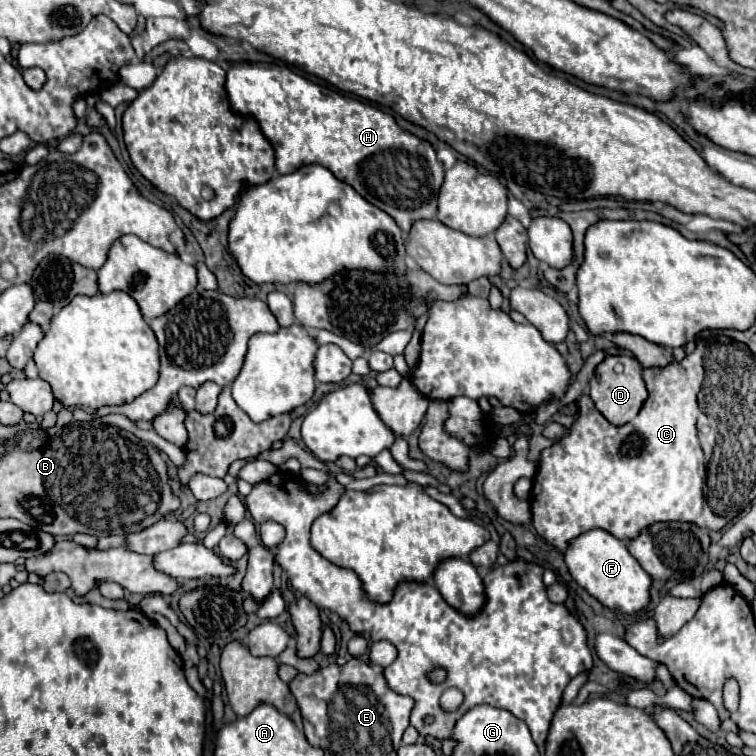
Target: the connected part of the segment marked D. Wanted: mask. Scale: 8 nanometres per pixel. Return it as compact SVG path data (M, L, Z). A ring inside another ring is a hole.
M607 356L595 368L595 374L591 376L589 388L591 388L591 400L595 402L597 410L615 426L627 424L631 418L635 418L637 412L641 410L645 398L647 398L645 382L641 378L641 364L633 356ZM613 364L623 364L623 370L615 372Z

